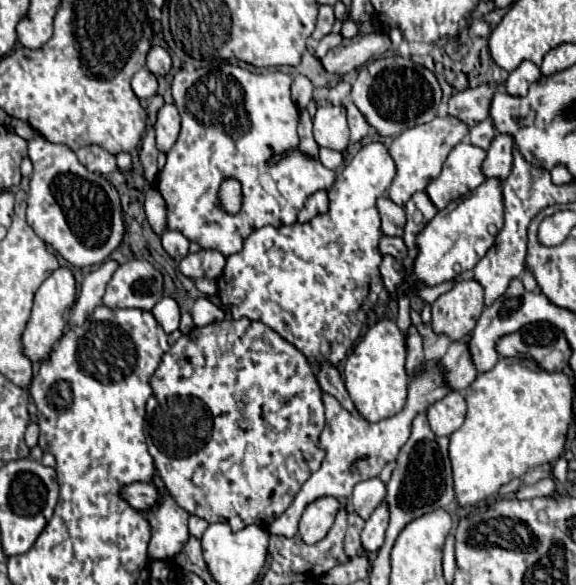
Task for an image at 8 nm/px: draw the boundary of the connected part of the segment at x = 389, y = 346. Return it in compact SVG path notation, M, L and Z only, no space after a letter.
M392 319L376 321L372 327L368 327L368 331L362 335L362 339L358 339L354 343L350 355L344 361L344 383L350 393L350 399L354 401L354 407L366 421L382 421L382 419L392 417L398 411L402 411L402 407L406 403L406 389L408 389L408 375L404 369L404 361L406 361L406 337Z

